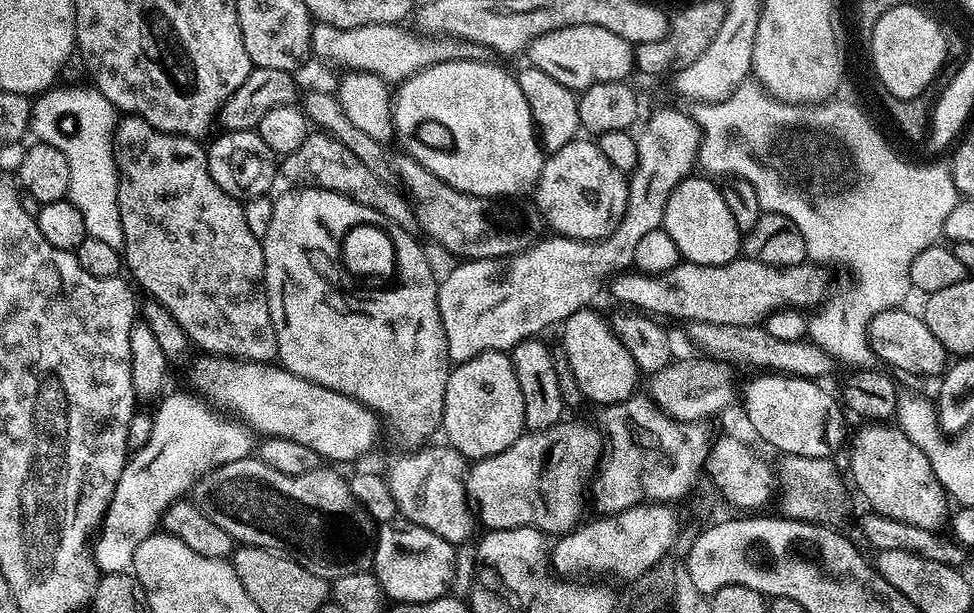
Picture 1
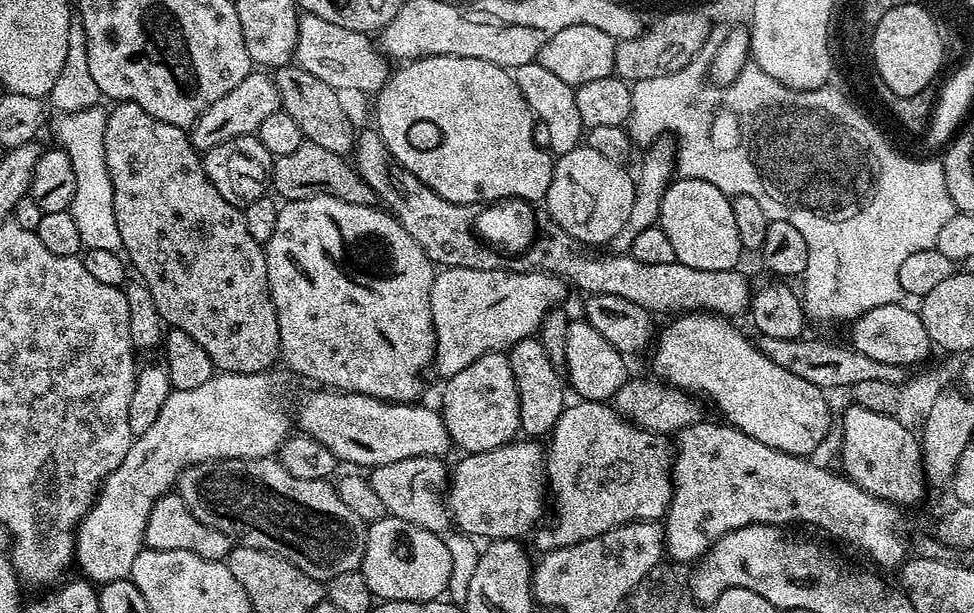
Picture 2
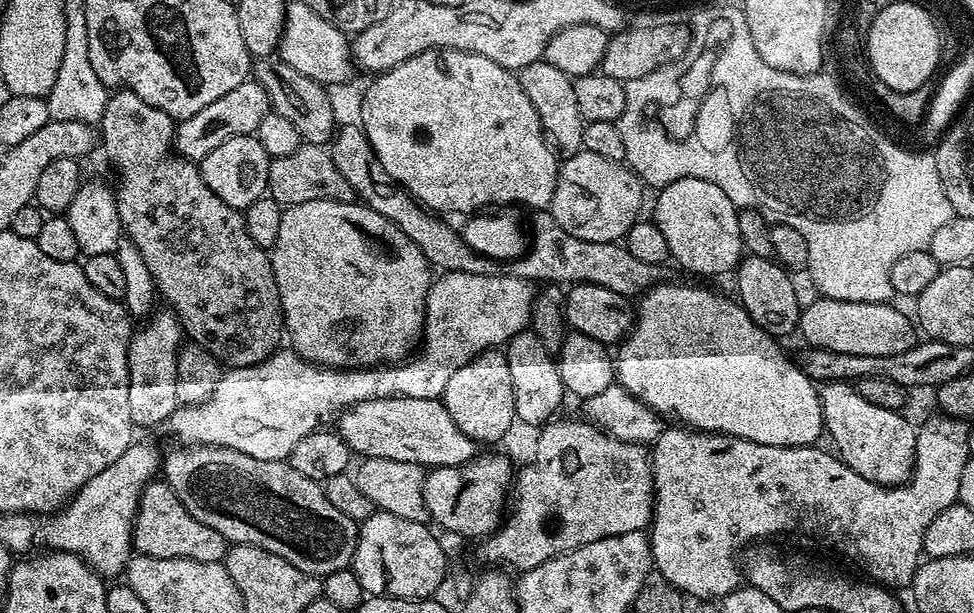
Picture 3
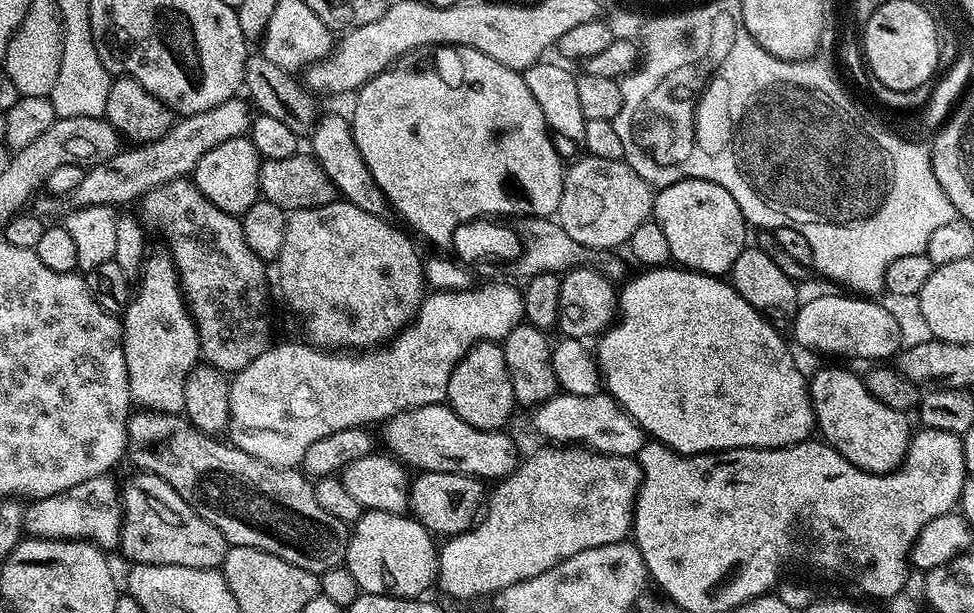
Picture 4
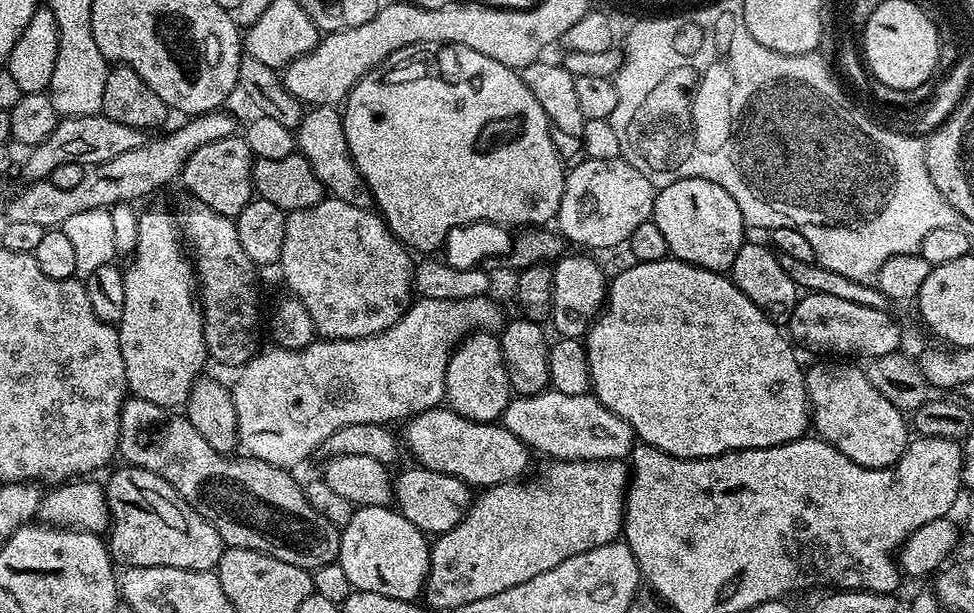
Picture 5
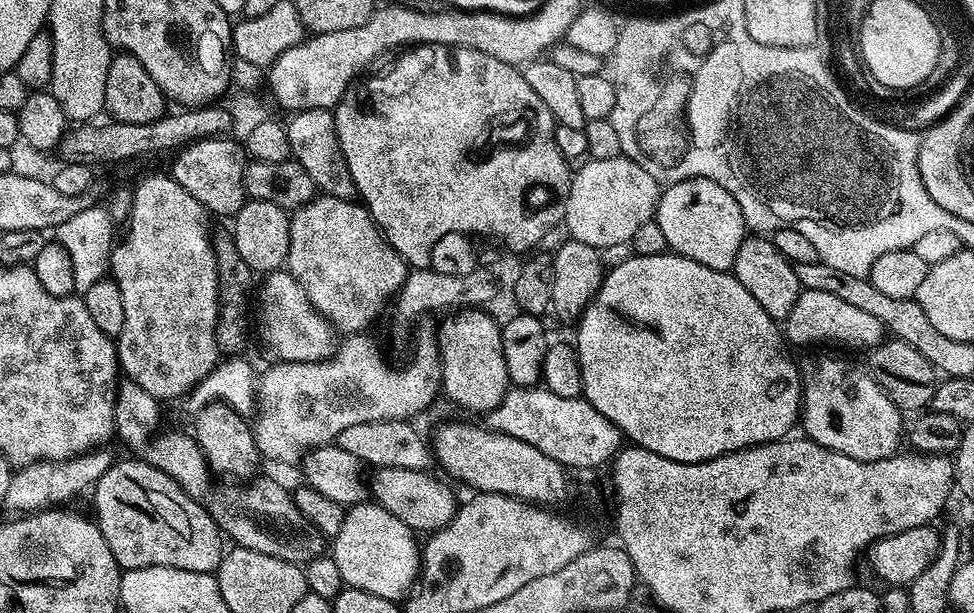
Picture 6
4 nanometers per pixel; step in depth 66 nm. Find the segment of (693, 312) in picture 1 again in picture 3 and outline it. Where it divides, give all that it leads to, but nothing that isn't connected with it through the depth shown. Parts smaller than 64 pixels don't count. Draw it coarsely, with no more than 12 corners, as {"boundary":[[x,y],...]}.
{"boundary":[[551,211],[531,213],[530,247],[508,261],[529,282],[606,286],[639,298],[661,265],[620,242],[566,234]]}

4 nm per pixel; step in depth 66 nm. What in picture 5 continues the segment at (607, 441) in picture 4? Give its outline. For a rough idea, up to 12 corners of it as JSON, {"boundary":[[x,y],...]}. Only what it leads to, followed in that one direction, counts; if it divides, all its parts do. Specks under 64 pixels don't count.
{"boundary":[[592,394],[509,400],[502,423],[554,460],[624,460],[628,421]]}

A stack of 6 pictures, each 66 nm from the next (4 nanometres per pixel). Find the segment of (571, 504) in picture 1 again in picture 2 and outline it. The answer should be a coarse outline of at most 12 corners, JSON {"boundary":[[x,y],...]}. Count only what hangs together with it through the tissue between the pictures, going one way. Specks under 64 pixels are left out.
{"boundary":[[520,438],[459,457],[459,531],[514,540],[541,523],[546,452]]}

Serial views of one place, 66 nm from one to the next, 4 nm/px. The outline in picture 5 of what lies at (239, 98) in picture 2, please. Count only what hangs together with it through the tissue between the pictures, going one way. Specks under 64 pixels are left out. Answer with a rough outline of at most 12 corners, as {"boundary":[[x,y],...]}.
{"boundary":[[228,110],[185,119],[158,140],[91,165],[62,190],[45,178],[7,219],[59,229],[85,210],[137,202],[233,135]]}

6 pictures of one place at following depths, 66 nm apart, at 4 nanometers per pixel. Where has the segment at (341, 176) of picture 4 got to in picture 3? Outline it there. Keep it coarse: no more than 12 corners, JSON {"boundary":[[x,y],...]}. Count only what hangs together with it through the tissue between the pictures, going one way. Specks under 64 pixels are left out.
{"boundary":[[359,123],[330,141],[338,174],[444,272],[508,276],[386,181]]}

